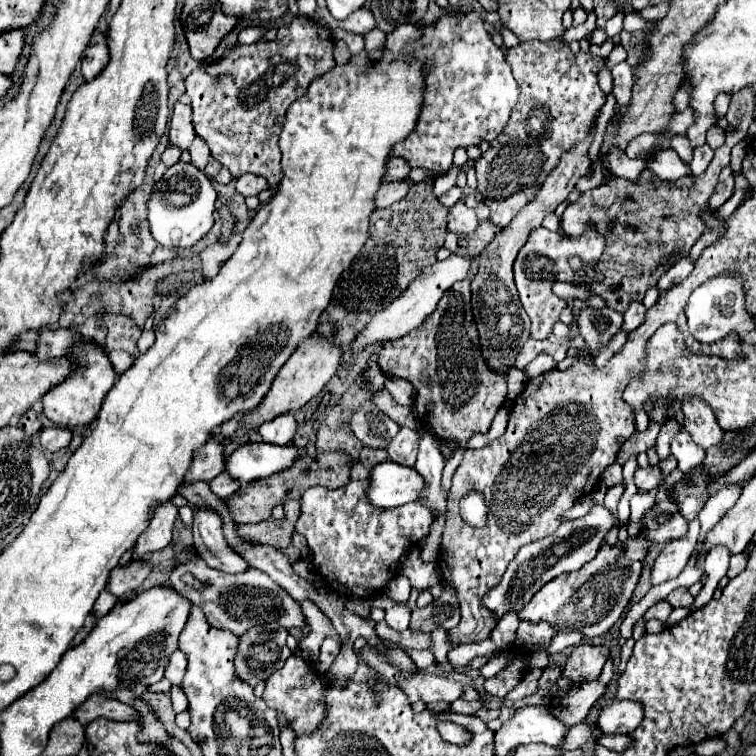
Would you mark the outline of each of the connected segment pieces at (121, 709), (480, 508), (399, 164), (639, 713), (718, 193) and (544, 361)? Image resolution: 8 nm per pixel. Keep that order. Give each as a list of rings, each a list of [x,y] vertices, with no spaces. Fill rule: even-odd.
[[[95,693],[83,705],[77,707],[73,717],[77,721],[81,721],[83,725],[89,725],[91,721],[95,721],[99,717],[113,719],[113,721],[137,721],[139,713],[131,705],[125,705],[125,703],[121,703],[109,695]]]
[[[469,491],[461,499],[461,517],[471,527],[483,527],[487,521],[487,505],[481,491]]]
[[[391,157],[391,161],[387,163],[387,175],[385,181],[397,181],[397,179],[407,179],[411,171],[411,165],[403,159],[403,157]]]
[[[611,701],[599,713],[597,725],[603,733],[631,733],[643,721],[643,705],[637,701]]]
[[[725,167],[725,169],[721,171],[721,175],[719,175],[719,183],[717,183],[717,187],[715,187],[715,193],[713,193],[711,199],[709,199],[709,207],[711,207],[713,211],[717,211],[717,209],[733,195],[733,189],[735,189],[733,171],[731,171],[731,167]]]
[[[541,353],[531,363],[529,363],[523,370],[526,377],[537,377],[541,373],[547,372],[557,366],[554,359],[546,353]]]

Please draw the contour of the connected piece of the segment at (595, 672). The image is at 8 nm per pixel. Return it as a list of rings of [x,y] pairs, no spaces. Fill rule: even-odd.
[[[581,643],[573,647],[565,667],[563,675],[571,681],[571,685],[577,683],[589,683],[601,675],[601,669],[605,661],[609,659],[611,651],[605,645],[589,645]]]

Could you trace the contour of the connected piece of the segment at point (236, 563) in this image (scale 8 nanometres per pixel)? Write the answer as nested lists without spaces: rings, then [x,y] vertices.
[[[195,511],[193,541],[197,555],[205,559],[209,567],[219,569],[223,573],[243,573],[249,569],[249,563],[229,547],[221,531],[221,517],[215,511]]]

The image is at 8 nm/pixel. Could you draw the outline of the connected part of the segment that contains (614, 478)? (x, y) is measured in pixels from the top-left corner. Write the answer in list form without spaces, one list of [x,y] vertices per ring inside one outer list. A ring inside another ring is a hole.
[[[613,463],[613,465],[609,465],[605,471],[603,471],[603,475],[601,475],[601,481],[605,483],[605,485],[617,485],[617,483],[621,483],[621,467],[619,467],[619,463]]]

